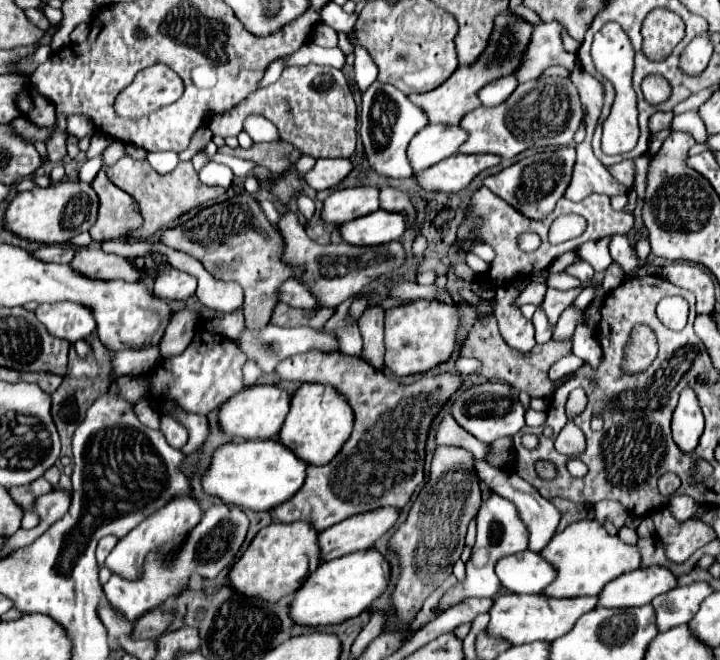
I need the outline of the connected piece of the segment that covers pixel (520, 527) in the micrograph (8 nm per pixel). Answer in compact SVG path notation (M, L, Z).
M493 495L491 499L483 501L479 515L477 515L477 539L475 539L475 545L473 545L471 559L467 561L467 577L463 581L459 581L457 585L453 585L443 595L441 603L437 605L437 615L441 615L443 611L455 607L457 603L461 603L469 597L495 597L501 589L501 581L495 575L497 561L505 555L525 551L527 545L529 545L529 531L527 531L525 523L521 521L517 507L511 501L503 499L499 495Z

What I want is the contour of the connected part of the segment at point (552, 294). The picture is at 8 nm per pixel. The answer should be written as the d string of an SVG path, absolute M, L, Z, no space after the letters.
M549 289L543 301L543 311L550 325L555 327L559 315L573 303L573 299L581 293L581 289L571 289L571 291L559 291L559 289Z

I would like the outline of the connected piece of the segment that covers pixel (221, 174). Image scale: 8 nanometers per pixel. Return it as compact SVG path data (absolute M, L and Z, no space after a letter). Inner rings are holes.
M211 161L200 170L199 179L203 184L228 189L233 181L233 171L228 166Z

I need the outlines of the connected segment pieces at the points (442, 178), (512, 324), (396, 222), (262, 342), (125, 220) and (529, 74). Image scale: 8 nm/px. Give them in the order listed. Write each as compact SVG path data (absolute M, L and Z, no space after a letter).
M457 153L449 159L439 161L437 165L429 167L427 171L419 173L419 185L427 191L443 191L443 193L457 193L465 189L481 171L487 167L499 165L503 159L491 153L479 155L465 155Z
M513 285L497 287L495 317L499 321L501 335L509 347L517 351L531 351L535 347L535 329L533 329L533 323L525 319L517 307L511 307L511 301L517 295L519 293Z
M377 209L371 215L353 219L341 225L345 243L351 245L383 245L399 239L407 229L407 217L403 213L391 213Z
M265 325L263 329L243 329L241 335L235 339L237 347L245 353L247 359L253 359L261 373L273 373L277 363L287 359L287 357L293 357L297 353L303 353L303 351L309 351L309 349L321 349L321 351L335 351L337 349L337 343L335 343L335 337L333 335L327 335L327 333L321 333L321 331L315 331L311 327L295 327L295 329L289 329L289 327L277 327L277 325Z
M105 169L97 173L91 185L101 199L99 219L89 231L93 241L111 241L115 237L123 237L127 231L133 231L141 225L141 215L133 199L109 181Z
M559 21L541 23L535 27L527 55L523 57L523 67L515 73L519 83L537 79L549 65L563 65L569 71L577 67L577 55L563 49L561 29L563 25Z

